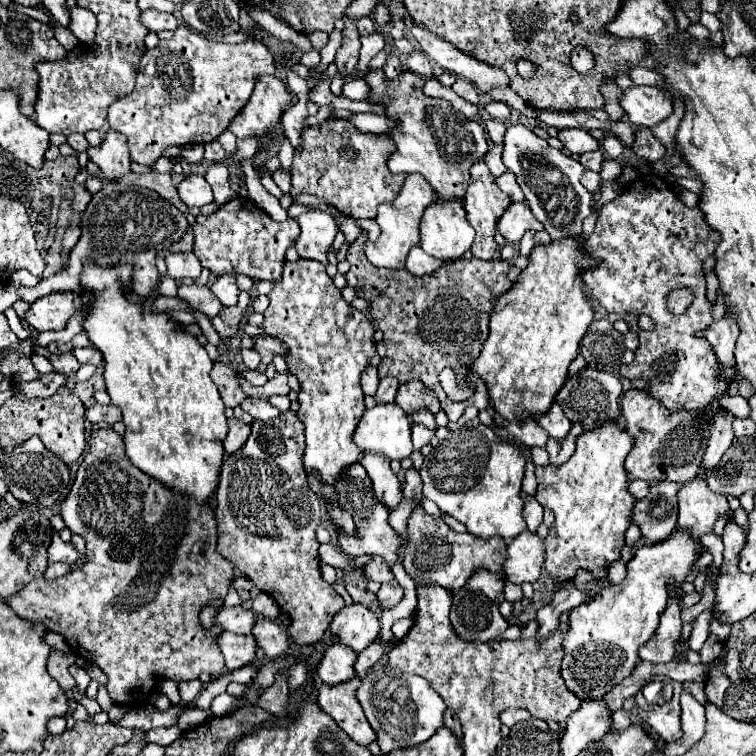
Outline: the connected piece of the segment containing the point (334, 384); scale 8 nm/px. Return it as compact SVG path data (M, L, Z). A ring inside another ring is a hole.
M315 260L285 262L283 278L273 284L269 294L269 308L265 310L263 328L269 336L279 338L287 344L287 366L301 382L301 392L297 396L299 410L297 416L305 432L303 468L309 486L327 506L329 518L343 534L359 536L355 522L349 512L345 512L337 500L335 482L341 474L359 462L363 450L353 442L353 432L365 412L361 374L367 368L367 360L375 356L373 326L371 320L351 304L345 304L339 288L327 276L325 266Z

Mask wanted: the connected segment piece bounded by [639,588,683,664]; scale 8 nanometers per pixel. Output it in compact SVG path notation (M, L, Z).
M679 588L671 590L673 596L667 604L667 610L663 612L659 620L659 628L655 630L653 638L639 648L639 658L643 662L671 662L675 660L675 642L681 636L681 608L679 608L679 594L683 594Z

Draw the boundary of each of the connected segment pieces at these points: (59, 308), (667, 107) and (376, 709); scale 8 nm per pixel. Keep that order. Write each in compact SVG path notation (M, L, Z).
M53 292L49 296L43 296L31 304L31 308L25 314L25 320L37 332L63 330L67 320L77 310L73 298L75 298L73 292Z
M631 86L619 100L629 120L637 126L657 126L673 112L673 102L653 86Z
M377 662L367 670L367 676L361 678L361 686L355 690L355 698L377 734L383 754L429 740L437 728L443 726L443 712L447 710L445 702L427 680L409 672L399 672L399 668L391 668L387 662Z

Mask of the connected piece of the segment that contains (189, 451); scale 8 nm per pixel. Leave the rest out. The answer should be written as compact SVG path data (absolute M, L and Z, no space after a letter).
M85 260L83 272L81 272L81 298L87 304L83 328L85 328L87 336L89 336L89 340L93 342L93 346L103 354L103 360L105 360L105 374L103 374L105 376L105 386L107 386L107 392L111 396L111 404L115 404L117 408L121 408L123 422L127 426L127 430L125 430L125 448L127 448L129 460L139 470L143 470L145 474L163 480L171 488L181 490L181 492L187 492L187 494L193 494L197 500L209 500L213 496L215 488L217 488L217 482L219 482L219 470L221 470L221 462L223 462L223 438L227 436L227 418L223 414L225 406L223 406L223 400L221 400L221 396L219 396L213 380L209 378L209 372L213 368L213 362L207 356L205 348L197 342L197 338L183 330L183 324L181 322L177 322L175 318L171 318L169 314L147 312L147 310L143 310L141 304L127 300L127 296L131 294L131 286L129 286L131 284L131 272L133 272L131 264L117 264L117 266L103 268L103 266L97 266L91 260Z

